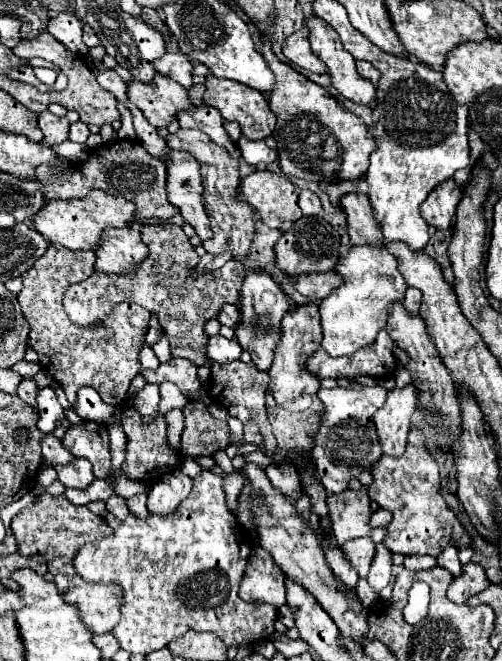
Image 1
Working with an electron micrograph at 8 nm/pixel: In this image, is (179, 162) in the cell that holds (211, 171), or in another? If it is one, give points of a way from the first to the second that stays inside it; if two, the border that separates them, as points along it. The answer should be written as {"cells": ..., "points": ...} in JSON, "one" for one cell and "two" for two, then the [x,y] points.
{"cells":"two","points":[[171,150],[191,153],[191,156],[200,164],[203,183],[202,201],[213,229],[213,237],[206,242],[202,242]]}

